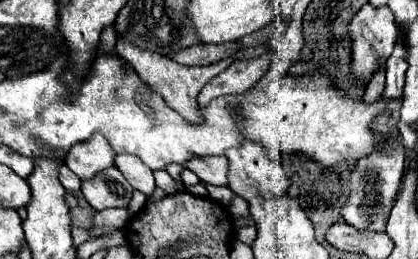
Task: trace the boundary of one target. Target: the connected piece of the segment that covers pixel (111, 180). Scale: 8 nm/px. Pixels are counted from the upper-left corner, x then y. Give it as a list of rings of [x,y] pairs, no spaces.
[[[115,166],[95,174],[91,180],[85,180],[81,184],[81,192],[95,210],[127,208],[133,196],[131,184]]]

